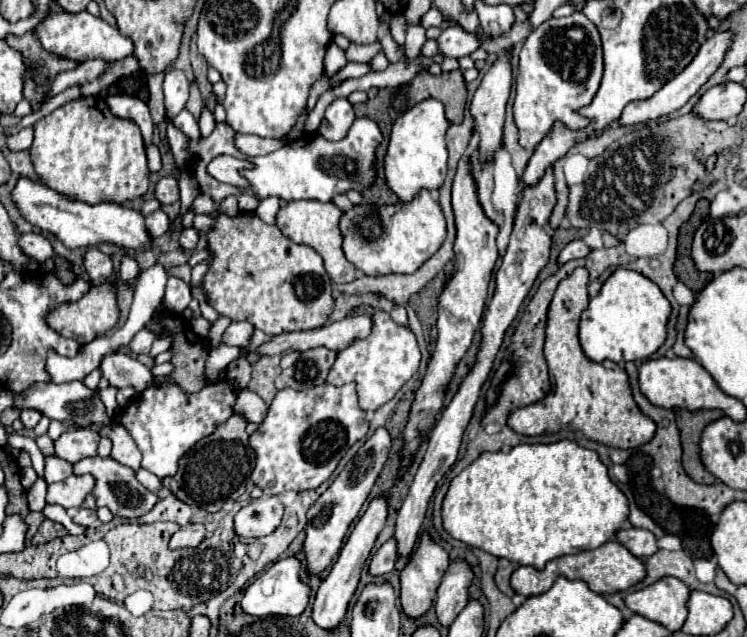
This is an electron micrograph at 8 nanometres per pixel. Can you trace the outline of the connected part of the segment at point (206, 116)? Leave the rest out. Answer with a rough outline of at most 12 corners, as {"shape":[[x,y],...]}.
{"shape":[[203,102],[199,116],[201,136],[209,136],[215,128],[213,112]]}

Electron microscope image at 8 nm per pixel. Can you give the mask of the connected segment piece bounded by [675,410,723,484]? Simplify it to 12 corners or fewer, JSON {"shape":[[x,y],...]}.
{"shape":[[677,410],[683,468],[691,480],[713,484],[699,458],[703,428],[721,418],[721,410]]}

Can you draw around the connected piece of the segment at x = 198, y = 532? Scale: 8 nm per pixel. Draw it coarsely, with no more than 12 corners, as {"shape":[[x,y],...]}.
{"shape":[[189,524],[171,536],[169,546],[195,548],[205,538],[203,524]]}

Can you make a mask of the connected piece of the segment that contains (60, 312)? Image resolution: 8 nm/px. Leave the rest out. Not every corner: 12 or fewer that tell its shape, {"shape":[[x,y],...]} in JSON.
{"shape":[[111,284],[91,286],[75,302],[49,310],[45,322],[81,344],[119,318]]}

